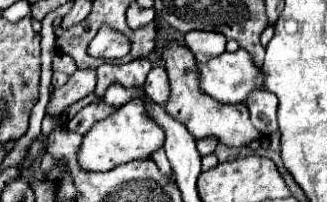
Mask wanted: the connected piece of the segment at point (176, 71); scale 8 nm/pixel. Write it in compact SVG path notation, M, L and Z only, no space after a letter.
M168 42L162 58L166 62L166 70L168 70L168 78L170 78L170 86L172 86L172 94L166 104L166 112L172 118L180 120L194 134L194 138L204 138L208 134L214 134L222 144L232 146L232 148L244 146L252 140L260 140L264 148L270 146L270 140L264 134L260 134L258 130L254 130L244 102L234 104L234 106L226 106L226 104L218 102L198 90L198 72L194 70L196 60L194 60L194 54L186 46L182 46L178 42Z

